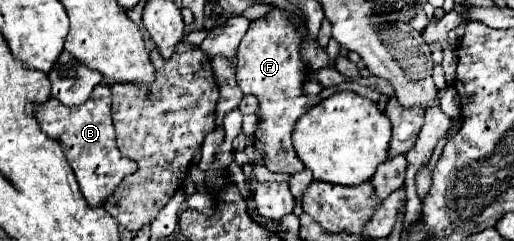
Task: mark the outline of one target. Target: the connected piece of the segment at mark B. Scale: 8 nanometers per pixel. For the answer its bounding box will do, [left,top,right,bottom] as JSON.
[35,83,137,207]

